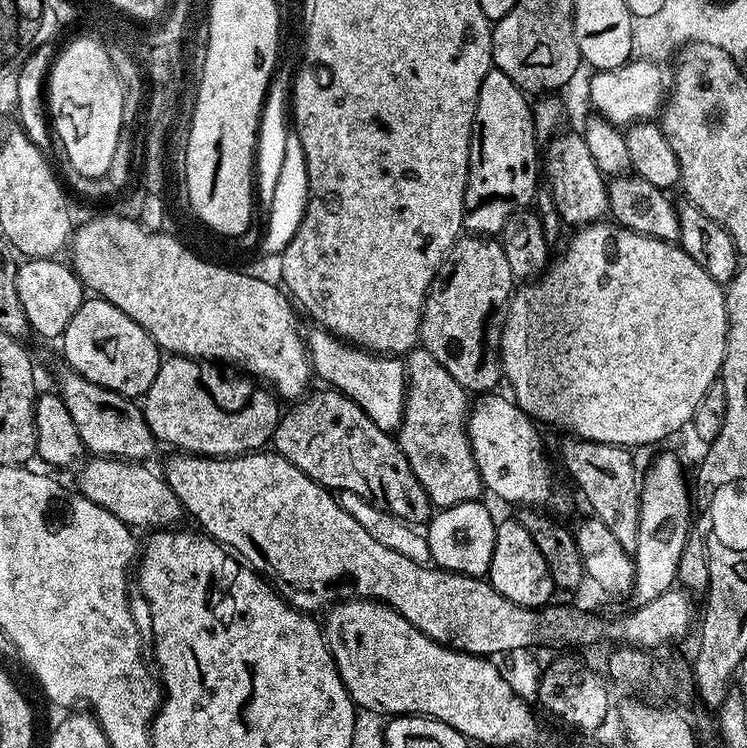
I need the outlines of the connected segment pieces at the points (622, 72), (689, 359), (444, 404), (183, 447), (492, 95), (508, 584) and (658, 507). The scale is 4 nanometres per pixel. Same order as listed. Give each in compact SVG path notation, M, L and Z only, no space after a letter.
M631 59L621 68L615 68L609 72L596 72L593 80L588 84L588 96L592 99L593 106L597 108L593 109L609 124L617 126L639 124L642 120L651 121L666 103L666 72L664 76L660 68L662 68L661 65L655 60Z
M608 222L577 227L564 253L557 260L555 257L539 276L521 283L513 291L504 313L504 327L500 330L500 370L506 384L508 380L512 387L511 399L533 421L565 428L565 433L579 440L621 444L624 448L636 450L639 444L656 444L674 435L683 424L687 425L698 409L698 402L710 389L710 384L718 379L726 354L728 306L725 289L717 280L710 278L710 274L706 274L706 270L702 270L702 266L698 266L698 262L694 262L694 258L690 258L679 243L650 238L621 227L617 227L612 236L611 227L613 225Z
M417 346L406 356L406 391L404 393L404 416L400 419L398 429L398 443L402 454L406 454L406 462L410 462L410 470L414 470L414 478L426 490L426 494L432 499L437 509L456 506L459 503L479 501L480 492L485 491L484 483L480 477L478 466L474 462L472 447L468 441L468 414L470 411L470 396L465 392L454 378L422 346Z
M191 356L161 359L158 374L142 397L146 426L153 436L161 445L169 444L172 450L193 456L239 456L263 449L280 421L281 401L267 387L257 386L248 378L222 381L220 396L215 396L204 385L200 368L201 361Z
M493 66L482 78L482 90L478 90L476 120L472 124L472 141L468 159L468 181L464 195L464 228L477 236L495 237L503 233L508 219L515 212L527 209L535 201L538 185L538 141L532 121L532 104L518 85L510 82L502 70Z
M516 518L504 521L501 519L497 523L493 560L490 562L486 579L494 586L494 590L498 590L498 594L502 594L502 598L523 608L543 609L551 601L548 599L551 598L552 592L554 593L546 558L542 558L534 538L530 538L530 534Z
M664 452L641 477L638 538L633 552L635 582L630 594L635 607L652 602L675 585L678 561L691 534L690 498L682 466L676 455Z

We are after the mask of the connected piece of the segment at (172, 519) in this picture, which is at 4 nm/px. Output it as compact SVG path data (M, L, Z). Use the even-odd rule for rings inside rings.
M98 456L89 461L80 472L78 491L90 498L90 502L102 506L102 510L110 510L114 518L136 530L168 530L179 525L176 523L180 516L185 515L184 507L159 471L151 472L144 462L118 460L110 456Z

